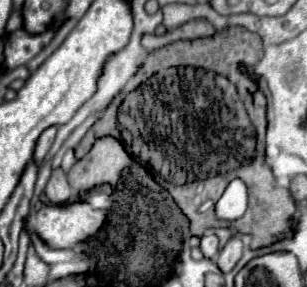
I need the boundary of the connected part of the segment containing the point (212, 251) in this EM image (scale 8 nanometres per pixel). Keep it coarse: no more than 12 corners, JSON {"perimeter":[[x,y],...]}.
{"perimeter":[[215,234],[201,238],[201,252],[213,258],[219,252],[219,238]]}

